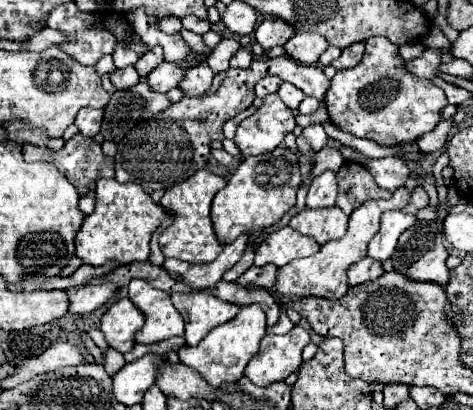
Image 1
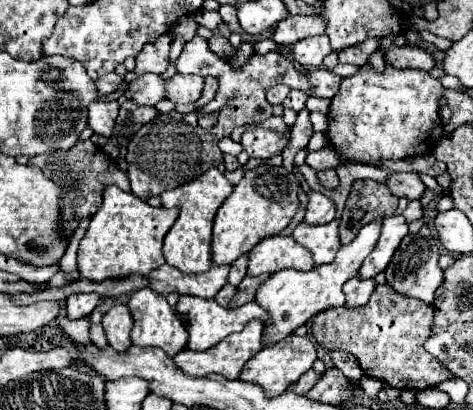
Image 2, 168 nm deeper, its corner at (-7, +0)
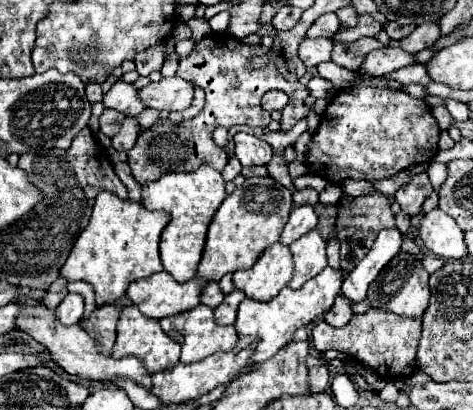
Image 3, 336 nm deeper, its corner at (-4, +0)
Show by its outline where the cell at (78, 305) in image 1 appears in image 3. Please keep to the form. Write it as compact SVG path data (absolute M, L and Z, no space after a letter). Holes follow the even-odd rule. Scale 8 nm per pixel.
M68 293L64 297L64 301L56 309L56 317L64 325L78 323L82 319L82 313L84 313L84 299L80 295L76 295L76 293Z

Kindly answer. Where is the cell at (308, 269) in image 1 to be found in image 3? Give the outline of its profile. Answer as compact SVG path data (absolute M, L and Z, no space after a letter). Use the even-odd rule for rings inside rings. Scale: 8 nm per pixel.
M326 267L316 277L308 279L300 289L284 287L270 301L256 303L252 299L244 299L238 307L238 317L236 317L236 323L234 323L236 331L238 331L238 337L240 337L236 349L244 349L254 339L258 339L258 347L256 347L256 353L252 355L252 361L258 363L258 361L266 361L266 359L274 357L278 353L278 349L282 349L284 345L288 345L292 341L292 335L294 335L296 329L310 325L314 319L322 317L324 313L328 313L332 309L332 303L334 303L336 295L340 293L342 281L344 281L344 271L342 269Z

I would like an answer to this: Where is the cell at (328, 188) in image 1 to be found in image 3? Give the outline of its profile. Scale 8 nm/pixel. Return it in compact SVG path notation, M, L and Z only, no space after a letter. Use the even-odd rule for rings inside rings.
M312 205L296 207L296 209L292 209L292 213L290 213L290 219L288 219L288 223L286 223L284 231L282 231L280 241L282 241L284 245L290 245L290 243L296 241L300 235L312 231L312 229L316 227L316 223L318 223L318 215L316 215L316 211L314 211Z

